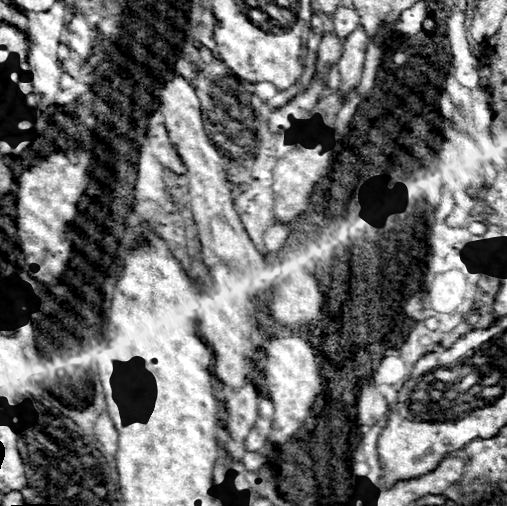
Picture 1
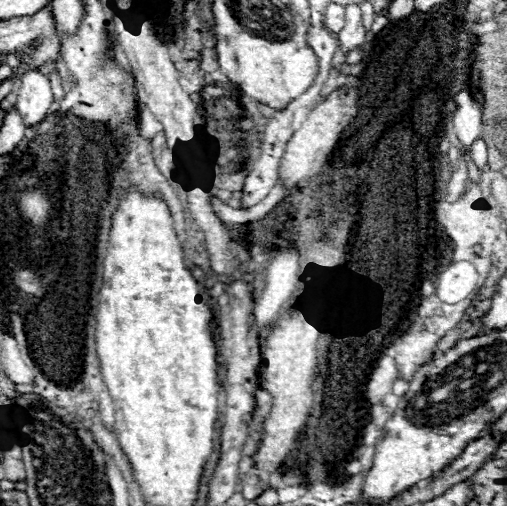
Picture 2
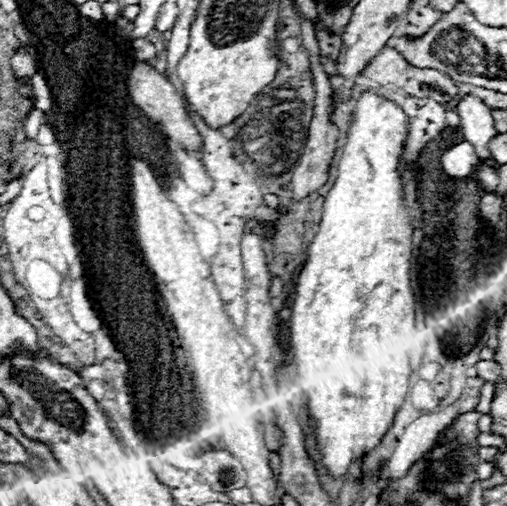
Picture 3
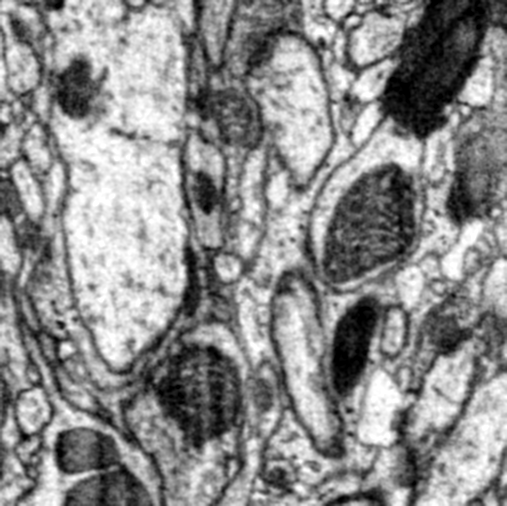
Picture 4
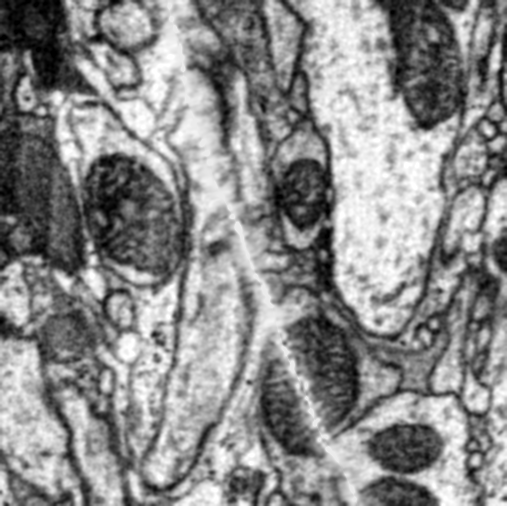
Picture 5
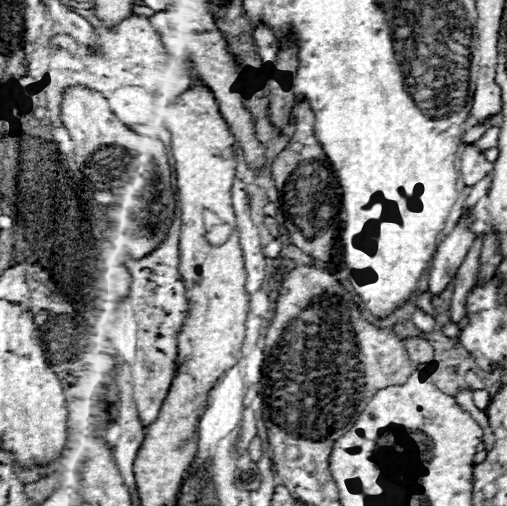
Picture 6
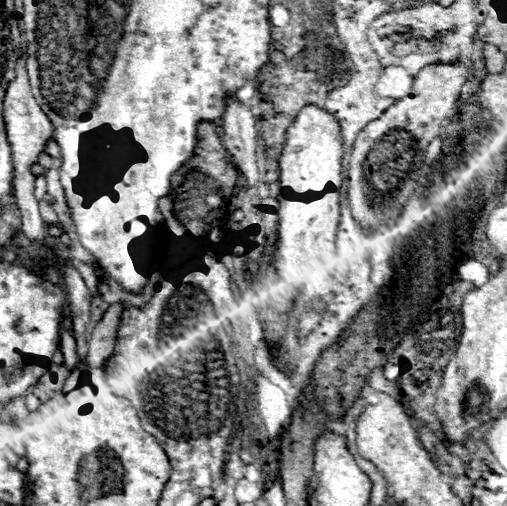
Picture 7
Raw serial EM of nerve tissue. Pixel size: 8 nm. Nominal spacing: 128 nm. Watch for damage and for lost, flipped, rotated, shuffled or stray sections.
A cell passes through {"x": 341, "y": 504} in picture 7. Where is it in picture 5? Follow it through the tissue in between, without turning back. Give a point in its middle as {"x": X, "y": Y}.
{"x": 214, "y": 327}

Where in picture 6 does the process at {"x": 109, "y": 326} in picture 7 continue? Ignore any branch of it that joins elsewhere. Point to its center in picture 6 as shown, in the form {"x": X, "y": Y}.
{"x": 420, "y": 351}

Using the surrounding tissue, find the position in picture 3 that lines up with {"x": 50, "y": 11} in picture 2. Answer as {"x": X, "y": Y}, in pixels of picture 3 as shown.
{"x": 451, "y": 13}

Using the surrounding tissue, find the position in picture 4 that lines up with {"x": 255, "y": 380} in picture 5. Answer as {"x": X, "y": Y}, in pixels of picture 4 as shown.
{"x": 253, "y": 375}

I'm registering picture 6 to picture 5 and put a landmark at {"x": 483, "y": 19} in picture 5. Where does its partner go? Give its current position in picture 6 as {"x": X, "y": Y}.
{"x": 486, "y": 17}

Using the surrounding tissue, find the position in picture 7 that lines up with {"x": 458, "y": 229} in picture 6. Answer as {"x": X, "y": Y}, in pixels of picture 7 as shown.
{"x": 54, "y": 233}

